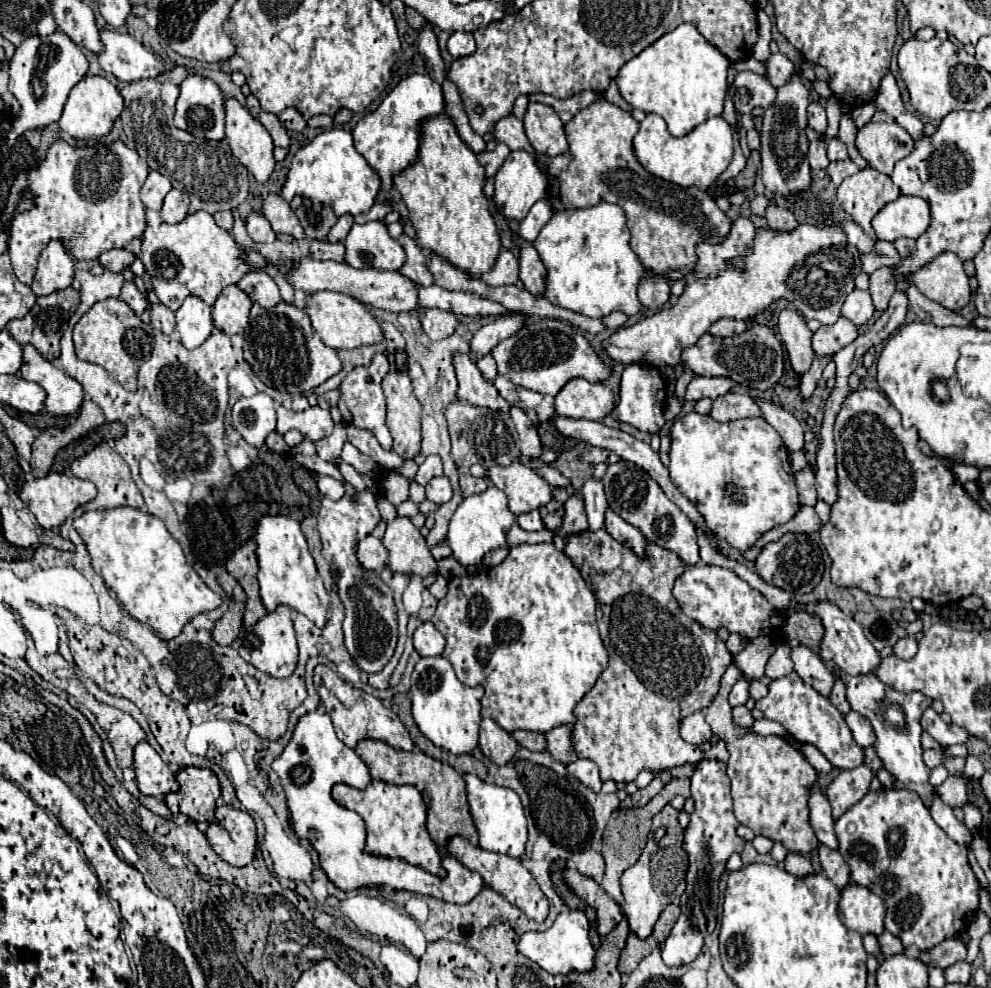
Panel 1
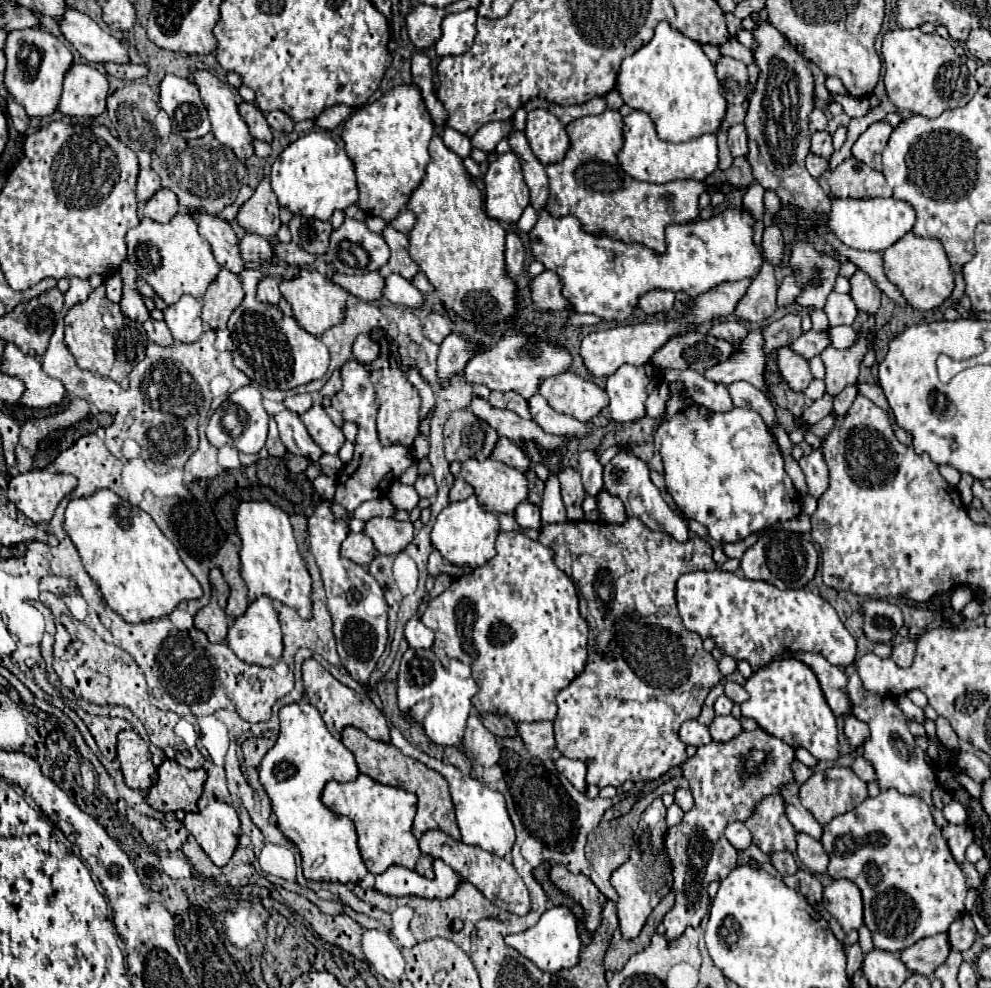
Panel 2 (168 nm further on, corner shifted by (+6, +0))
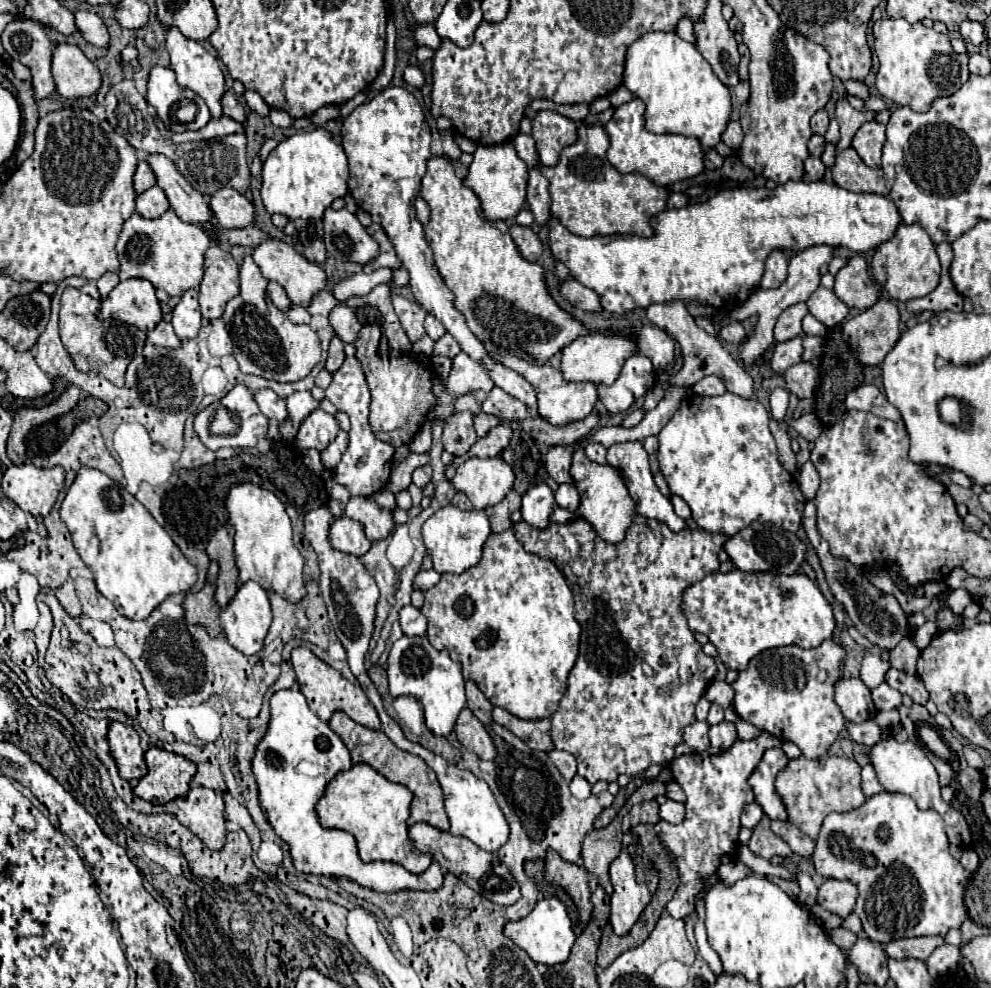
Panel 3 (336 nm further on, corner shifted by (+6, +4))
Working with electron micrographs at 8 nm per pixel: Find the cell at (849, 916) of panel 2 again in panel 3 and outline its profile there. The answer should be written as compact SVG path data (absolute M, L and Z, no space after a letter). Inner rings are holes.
M828 879L820 889L818 889L818 905L840 915L842 919L848 917L854 911L858 899L858 889L852 881L844 879Z

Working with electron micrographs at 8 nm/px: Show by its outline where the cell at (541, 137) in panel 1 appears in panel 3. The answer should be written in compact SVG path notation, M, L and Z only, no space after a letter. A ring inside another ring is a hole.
M540 111L532 119L532 139L536 141L540 165L556 165L560 151L576 141L576 129L578 123L564 115Z

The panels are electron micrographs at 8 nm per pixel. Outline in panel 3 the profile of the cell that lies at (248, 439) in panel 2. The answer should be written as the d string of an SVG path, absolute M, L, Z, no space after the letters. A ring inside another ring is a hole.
M236 385L228 395L224 395L218 403L208 405L208 407L206 407L202 413L198 413L196 419L194 419L194 431L200 435L202 443L204 443L206 447L210 447L212 451L216 451L216 449L220 449L220 447L252 449L252 447L256 447L256 443L258 443L260 439L266 437L266 429L268 429L268 417L258 409L258 403L256 403L256 399L254 399L254 393L252 393L246 385ZM218 407L228 409L228 415L230 415L230 419L232 419L232 423L234 423L234 431L232 431L230 435L216 435L216 433L212 433L212 419L214 419L214 413L216 413Z

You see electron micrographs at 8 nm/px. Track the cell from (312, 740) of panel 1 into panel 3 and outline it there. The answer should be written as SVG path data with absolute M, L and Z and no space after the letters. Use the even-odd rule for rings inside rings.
M300 687L284 689L272 695L270 699L270 725L268 733L256 747L256 755L252 759L252 771L260 789L260 805L266 811L266 817L274 831L290 845L290 855L294 867L300 873L324 875L324 877L348 877L362 887L394 893L402 889L416 891L436 891L444 883L444 873L438 861L422 875L408 873L398 863L362 863L356 849L356 839L342 829L324 829L318 821L316 801L324 795L326 785L338 771L350 769L352 759L344 741L324 723L306 703Z

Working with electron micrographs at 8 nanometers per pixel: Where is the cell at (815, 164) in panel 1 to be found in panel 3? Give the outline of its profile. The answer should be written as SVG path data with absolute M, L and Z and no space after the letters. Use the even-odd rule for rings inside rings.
M808 157L806 163L804 163L804 167L806 167L804 181L820 181L824 177L826 167L824 167L824 163L822 163L820 157Z

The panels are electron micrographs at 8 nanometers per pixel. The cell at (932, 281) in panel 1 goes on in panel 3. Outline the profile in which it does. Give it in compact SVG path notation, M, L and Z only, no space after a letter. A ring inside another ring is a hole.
M900 225L896 235L882 243L872 257L872 273L894 301L910 301L932 293L940 283L940 261L932 239L920 225Z

